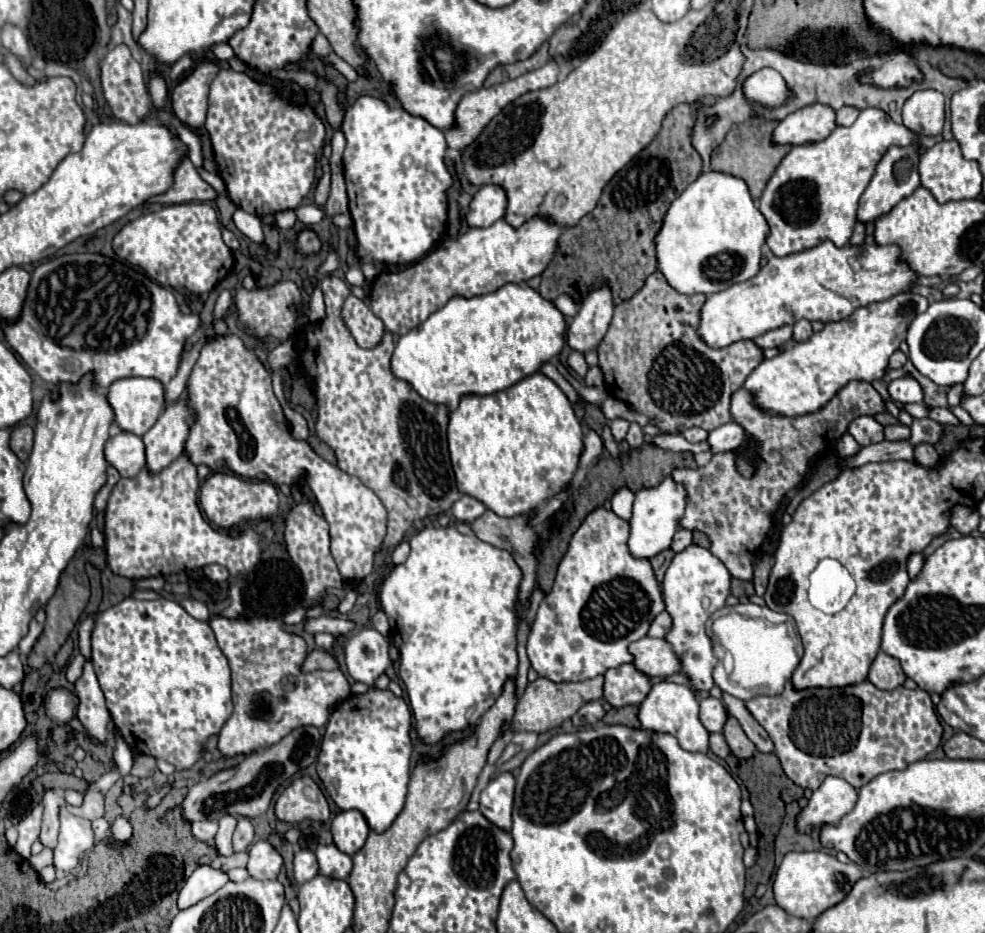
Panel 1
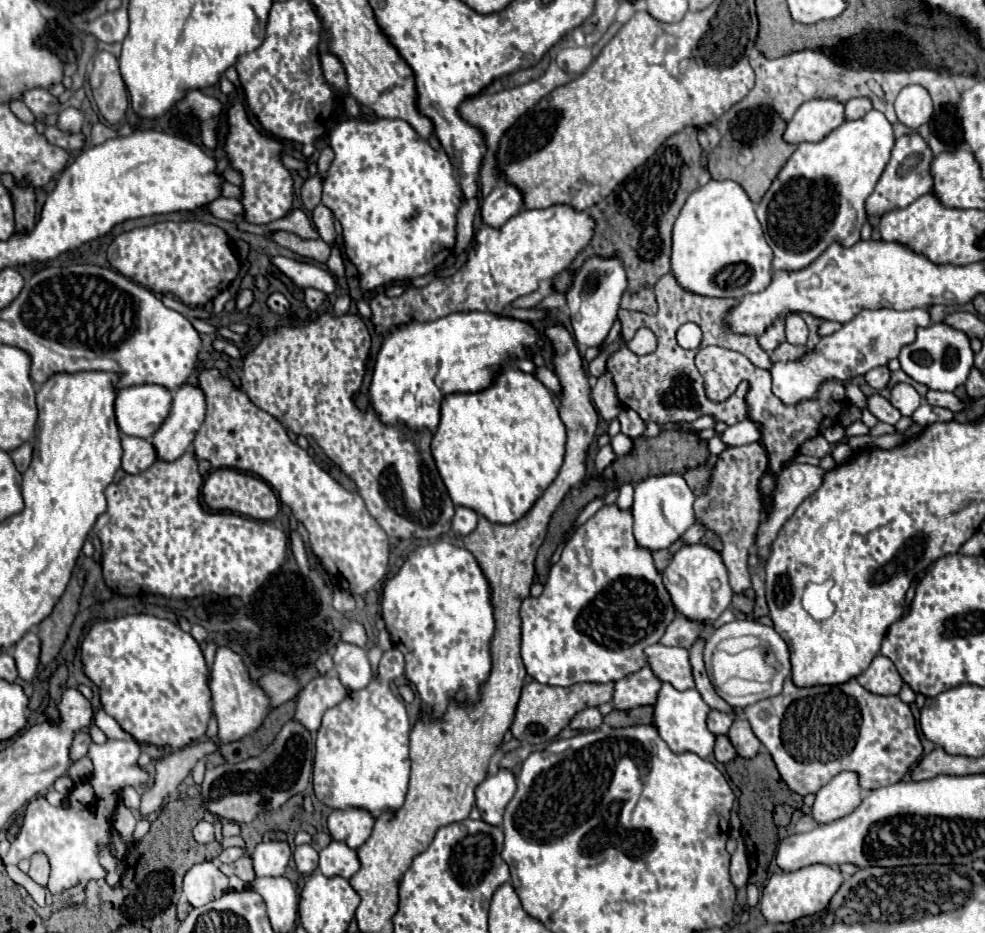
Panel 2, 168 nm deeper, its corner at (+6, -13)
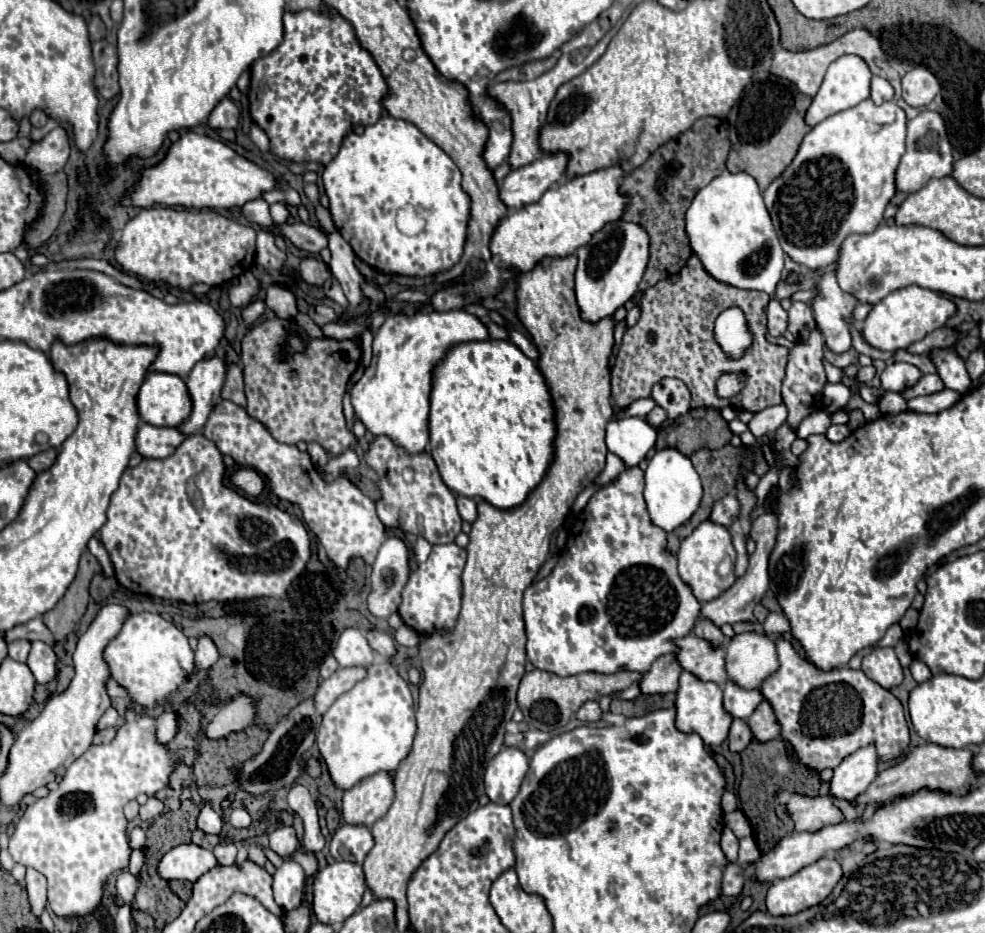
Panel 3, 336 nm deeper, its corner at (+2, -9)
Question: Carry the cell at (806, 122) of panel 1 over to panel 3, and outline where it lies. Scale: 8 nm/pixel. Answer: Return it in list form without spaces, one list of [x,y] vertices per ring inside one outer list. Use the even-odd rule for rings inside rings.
[[[844,55],[840,57],[838,61],[834,61],[828,71],[826,71],[826,77],[818,89],[818,93],[814,95],[808,111],[806,111],[806,125],[814,127],[818,125],[820,121],[824,121],[826,117],[832,117],[844,109],[850,109],[858,103],[862,103],[864,99],[868,99],[868,87],[870,87],[870,79],[872,79],[872,73],[868,71],[868,65],[856,57],[856,55]]]

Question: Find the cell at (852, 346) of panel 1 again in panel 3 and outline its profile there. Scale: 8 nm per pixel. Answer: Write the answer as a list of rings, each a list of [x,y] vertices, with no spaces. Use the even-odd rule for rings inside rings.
[[[910,285],[904,289],[892,291],[888,297],[884,297],[880,303],[872,307],[868,317],[864,319],[862,335],[864,335],[864,341],[874,349],[882,349],[882,351],[908,349],[912,343],[924,339],[930,331],[946,325],[948,317],[954,315],[954,311],[956,311],[956,305],[950,299],[934,291],[922,289],[918,285]]]

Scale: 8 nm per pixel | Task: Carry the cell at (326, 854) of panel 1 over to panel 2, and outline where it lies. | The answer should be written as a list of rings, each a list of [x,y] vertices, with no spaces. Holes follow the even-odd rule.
[[[332,841],[326,849],[320,851],[320,871],[326,877],[346,877],[350,879],[360,869],[360,859],[354,849],[344,841]]]

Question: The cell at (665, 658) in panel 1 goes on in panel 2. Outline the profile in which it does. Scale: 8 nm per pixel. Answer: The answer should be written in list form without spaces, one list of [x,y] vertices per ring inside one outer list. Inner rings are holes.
[[[662,643],[650,645],[646,649],[648,663],[656,677],[664,683],[672,683],[676,689],[692,689],[692,665],[688,657],[688,649],[684,647],[666,647]]]

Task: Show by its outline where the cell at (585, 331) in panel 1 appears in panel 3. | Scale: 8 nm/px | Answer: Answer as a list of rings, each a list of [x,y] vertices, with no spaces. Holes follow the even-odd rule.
[[[608,223],[592,237],[588,247],[576,251],[576,257],[576,299],[580,317],[588,323],[598,323],[604,317],[612,317],[616,309],[634,297],[648,263],[648,235],[644,235],[636,223]]]

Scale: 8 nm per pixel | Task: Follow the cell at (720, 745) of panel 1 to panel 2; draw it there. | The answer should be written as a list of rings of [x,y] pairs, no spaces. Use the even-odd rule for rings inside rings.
[[[720,735],[716,739],[716,747],[714,747],[714,755],[716,755],[716,761],[718,763],[728,763],[736,757],[736,749],[732,747],[728,735]]]

